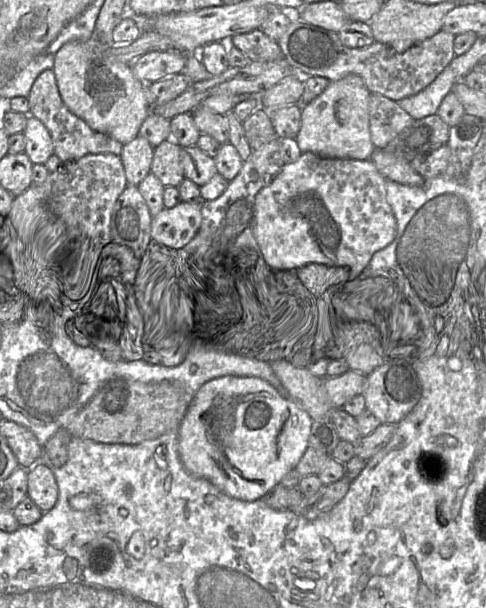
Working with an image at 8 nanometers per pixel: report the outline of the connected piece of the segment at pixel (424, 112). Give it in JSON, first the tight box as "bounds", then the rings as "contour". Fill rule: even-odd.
{"bounds":[398,65,459,120],"contour":[[[447,65],[438,77],[415,95],[405,97],[398,102],[399,106],[414,120],[436,114],[443,98],[451,92],[459,81],[451,65]]]}

